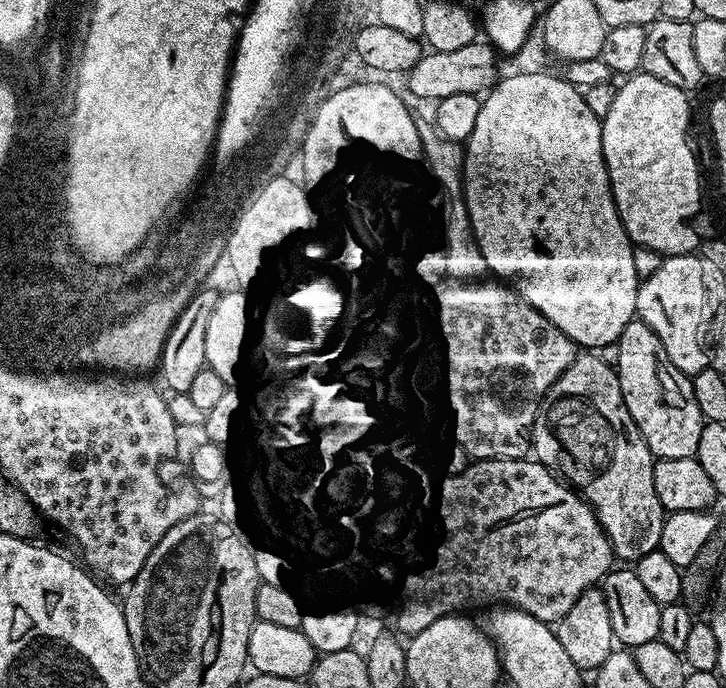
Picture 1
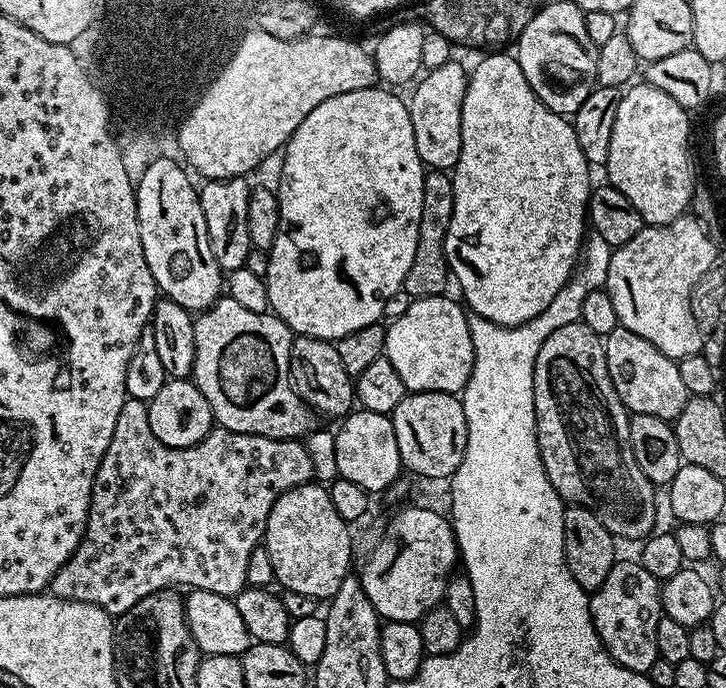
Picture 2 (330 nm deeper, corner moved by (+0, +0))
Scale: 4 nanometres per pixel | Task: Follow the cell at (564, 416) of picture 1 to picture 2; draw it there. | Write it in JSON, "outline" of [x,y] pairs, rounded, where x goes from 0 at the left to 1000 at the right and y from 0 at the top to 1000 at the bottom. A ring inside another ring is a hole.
{"outline":[[[795,468],[769,474],[769,480],[763,480],[763,485],[758,485],[758,491],[752,491],[752,497],[747,497],[747,509],[741,509],[741,520],[736,526],[736,596],[738,597],[738,635],[744,650],[744,664],[752,689],[771,725],[782,733],[800,733],[803,738],[813,741],[821,749],[824,759],[829,759],[829,765],[835,765],[835,770],[840,770],[844,782],[853,782],[855,786],[860,783],[882,788],[899,778],[901,769],[905,766],[905,763],[902,765],[905,711],[890,695],[890,689],[884,689],[884,683],[873,666],[873,654],[868,648],[868,619],[865,618],[868,600],[861,593],[857,578],[851,578],[851,567],[846,567],[846,555],[840,549],[840,538],[835,532],[832,496],[807,471]]]}

